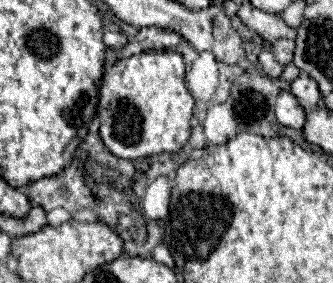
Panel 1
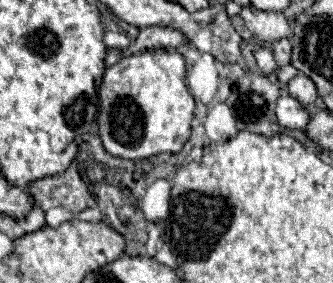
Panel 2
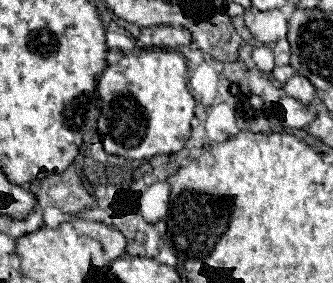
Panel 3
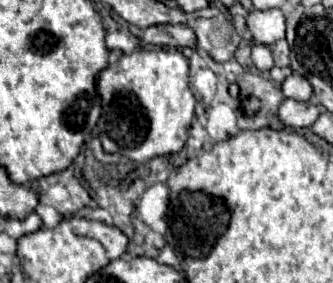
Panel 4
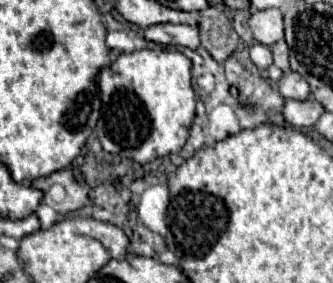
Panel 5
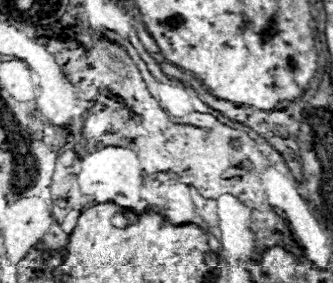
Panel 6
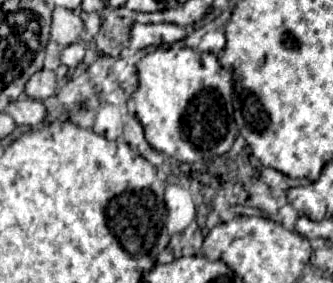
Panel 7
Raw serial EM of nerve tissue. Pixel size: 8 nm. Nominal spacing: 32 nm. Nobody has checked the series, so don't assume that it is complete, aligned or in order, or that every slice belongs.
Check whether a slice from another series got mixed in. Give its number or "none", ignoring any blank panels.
6

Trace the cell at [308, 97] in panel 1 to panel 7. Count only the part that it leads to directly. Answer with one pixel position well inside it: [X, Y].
[42, 86]

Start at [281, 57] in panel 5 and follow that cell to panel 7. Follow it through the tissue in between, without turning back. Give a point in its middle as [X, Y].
[52, 53]

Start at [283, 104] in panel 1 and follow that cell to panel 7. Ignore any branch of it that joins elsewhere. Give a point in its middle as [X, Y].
[25, 112]

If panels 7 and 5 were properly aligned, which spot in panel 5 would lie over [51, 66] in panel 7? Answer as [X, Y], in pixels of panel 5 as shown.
[281, 66]

